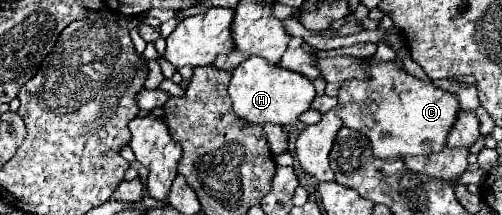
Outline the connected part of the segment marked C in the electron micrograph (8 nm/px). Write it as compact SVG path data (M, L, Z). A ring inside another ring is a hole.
M365 57L363 61L367 61L367 73L371 77L341 83L337 95L337 115L343 125L365 135L373 155L383 161L443 151L445 139L459 117L459 95L413 77L397 61L379 61L375 57Z

